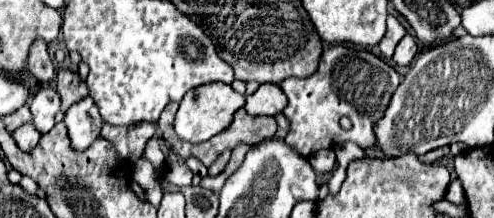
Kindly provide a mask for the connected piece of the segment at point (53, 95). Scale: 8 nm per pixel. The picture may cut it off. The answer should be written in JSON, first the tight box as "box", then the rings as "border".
{"box":[31,87,63,133],"border":[[[43,87],[31,101],[31,113],[33,113],[33,125],[41,133],[51,131],[55,123],[63,121],[63,111],[57,91],[51,87]]]}

